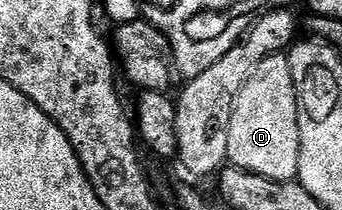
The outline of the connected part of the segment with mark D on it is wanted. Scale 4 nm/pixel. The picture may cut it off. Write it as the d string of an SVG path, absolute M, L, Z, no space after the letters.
M268 56L259 62L251 78L247 78L243 90L235 93L227 134L228 163L268 180L297 180L300 153L297 91L291 78L289 57Z

